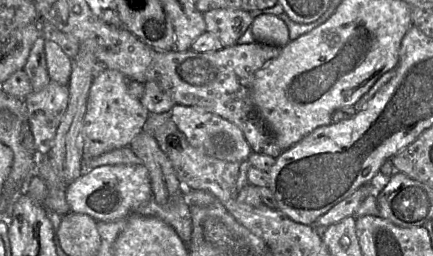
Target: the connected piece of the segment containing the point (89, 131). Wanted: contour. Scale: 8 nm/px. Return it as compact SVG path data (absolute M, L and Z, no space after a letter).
M103 66L95 75L88 94L82 126L83 160L91 160L112 150L129 147L133 139L143 131L150 113L139 99L129 93L128 82L122 73Z

